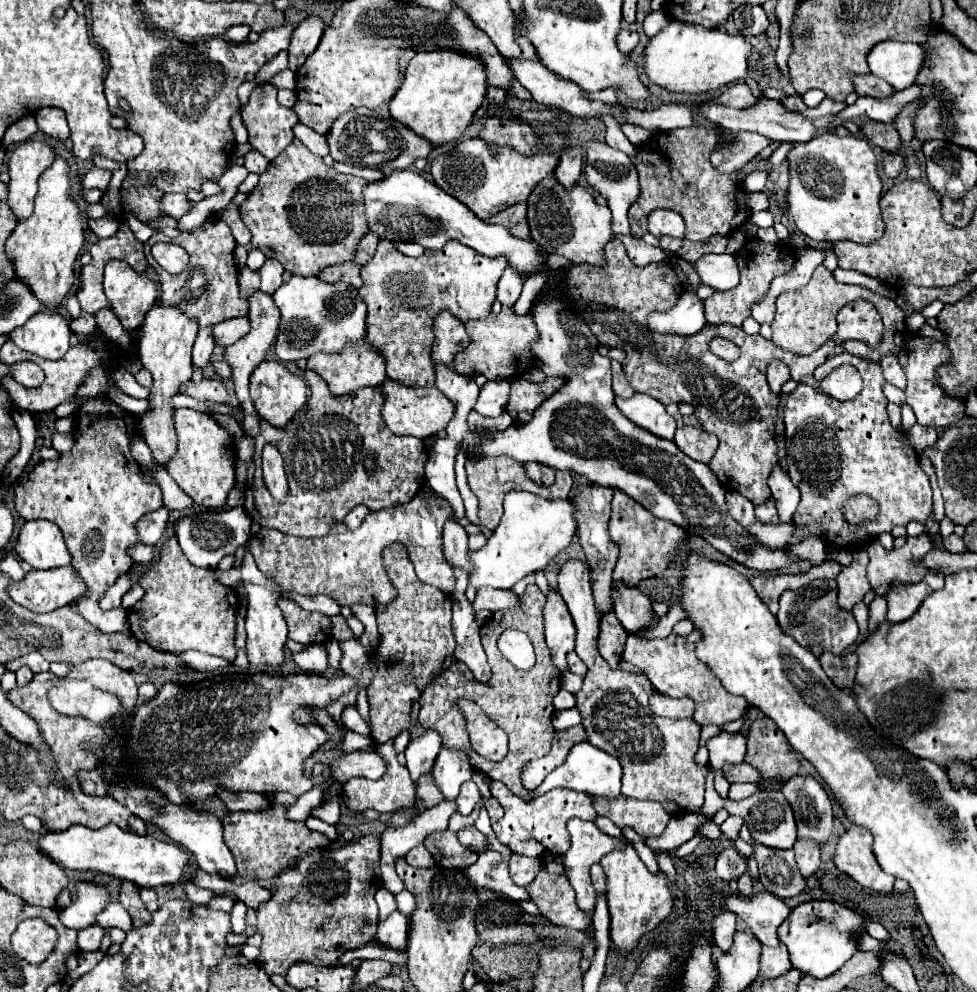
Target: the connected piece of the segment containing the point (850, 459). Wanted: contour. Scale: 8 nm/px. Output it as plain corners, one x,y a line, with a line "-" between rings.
838,353
834,357
828,357
816,371
814,379
824,379
830,375
832,369
840,367
842,363
850,363
858,369
858,373
864,379
864,389
860,395
852,401
836,401
834,397
828,397
822,391
814,391
816,387
810,385
798,385
786,401
784,407
784,423
786,423
786,467
790,473
790,479
794,485
798,485
802,493
802,501
794,513
794,523
800,523
802,529
796,531
794,539
790,543
796,543
804,535
824,535
832,545
844,547
844,549
858,549
864,547
866,541
852,541
852,525
848,525
842,517
842,503
856,493
866,493
872,499
880,503
880,515
872,523
860,525
862,529
868,531
868,535
876,537
884,531
892,531
896,525
908,525
910,521
920,521
926,523
928,515
932,513
932,489
926,473
918,465
918,455
910,447
906,435
902,435
900,429
894,429
888,421
886,405
888,399
882,393
884,387
884,377
882,369
878,363
864,361
860,357
848,355
848,353

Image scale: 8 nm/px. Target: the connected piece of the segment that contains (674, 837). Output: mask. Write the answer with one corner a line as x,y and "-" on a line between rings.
682,813
670,819
666,831
660,837
648,837
646,845
650,849
676,849
682,843
690,841
696,835
696,829
708,821
710,817
702,817
702,815
694,815
694,813

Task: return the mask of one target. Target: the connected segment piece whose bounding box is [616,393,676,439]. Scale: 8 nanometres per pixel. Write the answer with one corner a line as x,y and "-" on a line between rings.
636,393
630,399
616,397
616,407
638,427
662,439
674,439
676,421
666,413
666,407
654,397
642,395
642,393

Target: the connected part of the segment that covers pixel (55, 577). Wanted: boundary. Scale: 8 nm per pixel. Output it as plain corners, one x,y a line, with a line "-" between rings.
72,565
48,571
30,569
22,581
12,581
12,585
8,585
12,601
36,613
48,613
72,605
84,591
86,585

